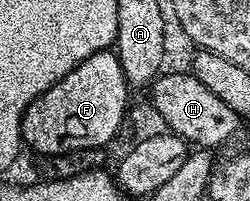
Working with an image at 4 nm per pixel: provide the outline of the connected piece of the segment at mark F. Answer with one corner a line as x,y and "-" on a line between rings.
111,49
98,52
62,76
58,84
46,88
24,109
20,125
23,145
37,150
40,156
107,147
121,133
120,125
125,125
130,110
128,94
130,87
117,55

